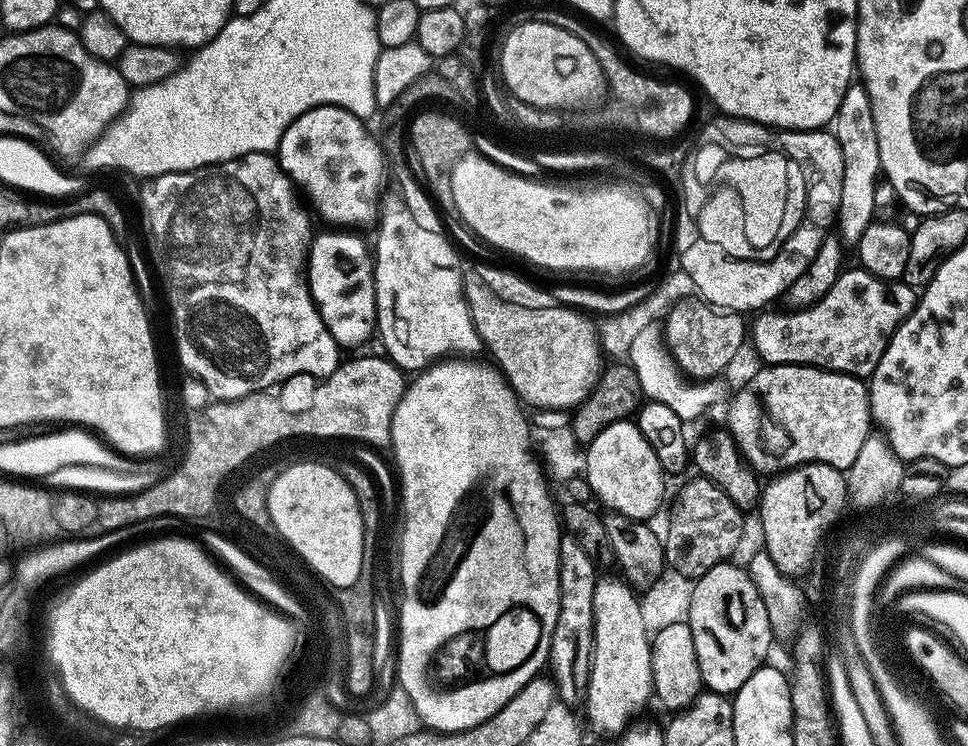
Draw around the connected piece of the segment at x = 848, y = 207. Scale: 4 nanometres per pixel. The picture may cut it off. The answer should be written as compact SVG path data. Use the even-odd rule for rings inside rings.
M849 84L830 125L832 136L842 150L842 198L838 213L838 235L841 245L855 246L874 223L876 212L876 179L881 179L878 154L878 130L874 130L874 110L870 110L870 98L864 85Z

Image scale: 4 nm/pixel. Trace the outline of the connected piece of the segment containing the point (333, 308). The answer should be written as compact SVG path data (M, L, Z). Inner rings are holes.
M328 230L313 239L308 250L308 289L312 291L312 301L320 309L322 322L341 349L356 348L367 345L376 332L376 273L370 248L348 230Z

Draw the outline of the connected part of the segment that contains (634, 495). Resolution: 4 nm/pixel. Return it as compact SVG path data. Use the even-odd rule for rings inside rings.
M631 419L619 420L595 436L587 445L584 472L592 492L609 513L626 519L648 522L664 500L664 467L658 462L650 442L642 438L639 426Z

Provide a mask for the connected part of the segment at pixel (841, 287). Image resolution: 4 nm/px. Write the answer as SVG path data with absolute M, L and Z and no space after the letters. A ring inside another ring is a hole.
M859 266L850 268L841 271L834 286L830 286L828 293L817 304L799 310L783 310L784 312L778 313L777 316L765 311L760 314L765 316L757 315L753 324L751 321L750 343L757 348L765 365L808 364L811 368L824 368L827 372L841 372L847 376L861 378L871 377L882 354L886 354L890 338L902 321L915 310L918 292L900 280L879 280Z

